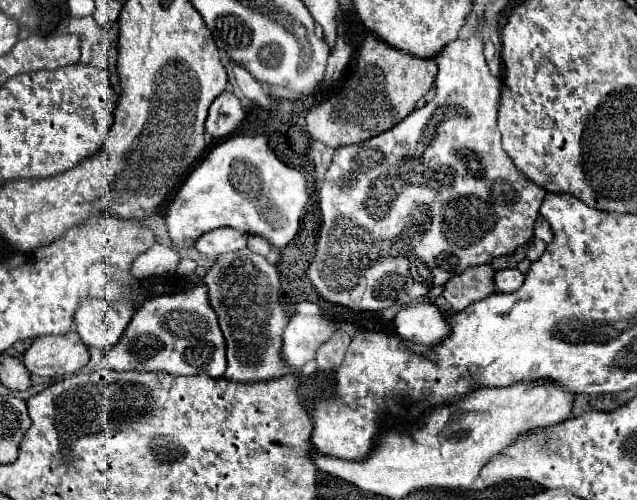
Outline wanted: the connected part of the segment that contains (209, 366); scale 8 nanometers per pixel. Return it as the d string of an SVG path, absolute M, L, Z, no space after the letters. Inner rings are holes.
M195 285L187 291L175 293L175 295L161 295L143 301L137 309L133 319L129 321L129 327L121 335L121 339L105 351L105 365L109 365L115 371L163 371L173 375L199 375L207 373L211 377L223 377L227 369L225 359L225 339L221 335L217 315L209 307L205 287Z

